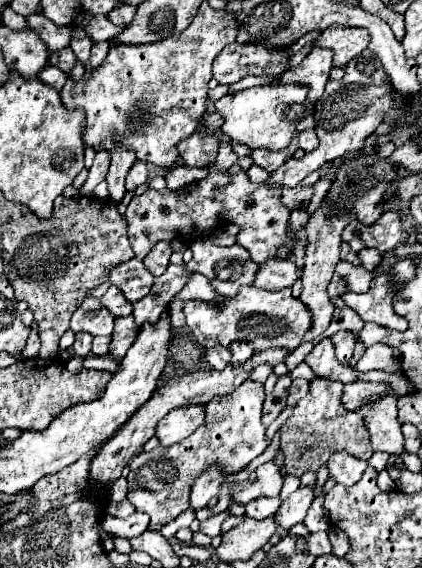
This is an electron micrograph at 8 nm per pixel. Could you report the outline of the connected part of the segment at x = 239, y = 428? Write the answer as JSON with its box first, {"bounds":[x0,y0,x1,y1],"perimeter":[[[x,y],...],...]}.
{"bounds":[128,380,270,532],"perimeter":[[[254,380],[242,382],[234,394],[212,398],[206,404],[206,422],[190,434],[186,440],[162,448],[156,446],[150,452],[140,452],[130,464],[130,492],[128,502],[138,510],[150,514],[148,530],[158,532],[164,524],[172,522],[180,512],[188,508],[190,486],[208,464],[220,462],[228,474],[236,474],[244,464],[254,460],[270,444],[266,440],[266,428],[260,422],[264,402],[264,386]]]}

